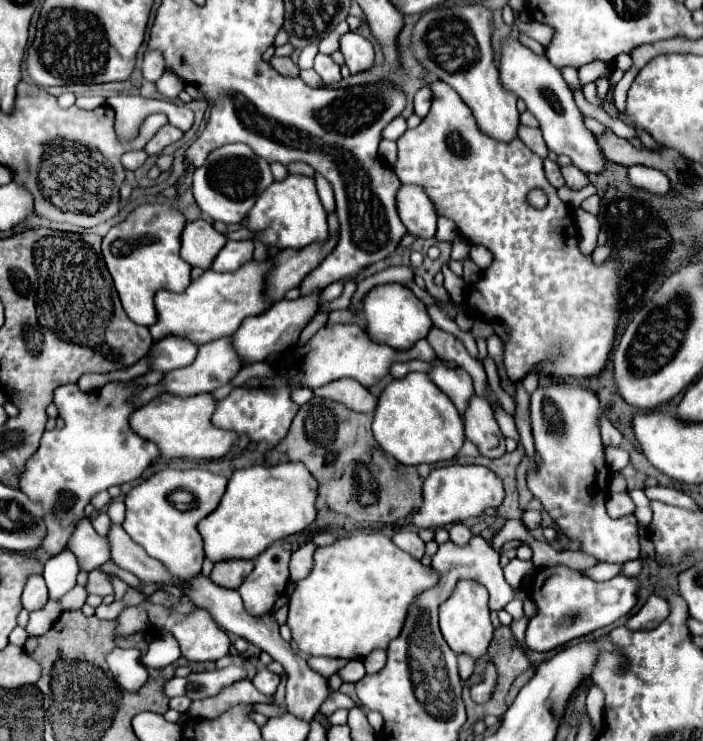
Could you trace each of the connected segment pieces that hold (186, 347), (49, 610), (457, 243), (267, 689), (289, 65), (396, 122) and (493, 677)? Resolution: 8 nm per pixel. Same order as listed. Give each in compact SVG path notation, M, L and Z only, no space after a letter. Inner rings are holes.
M167 337L151 345L147 359L151 371L173 371L185 365L191 365L197 357L197 345L191 345L191 341L181 341L181 337Z
M49 601L49 603L45 605L45 609L33 611L33 613L29 615L29 623L27 623L27 627L25 627L27 637L39 637L39 635L47 633L47 631L51 629L53 621L57 621L57 617L59 617L61 613L63 613L63 609L61 609L61 603L59 603L59 601Z
M457 237L453 241L453 253L451 253L451 257L453 259L465 259L465 257L469 257L469 243L465 239Z
M259 669L257 675L251 679L251 683L255 685L255 689L257 689L259 693L271 697L271 695L275 693L277 685L279 685L279 675L277 675L277 673L271 673L271 671L267 671L267 669Z
M273 55L269 63L281 75L293 75L293 77L299 75L299 67L291 61L291 57L277 57L277 55Z
M399 115L399 117L395 117L385 129L383 129L383 139L389 139L389 141L397 141L403 133L405 133L405 129L407 129L407 125L405 125L405 119Z
M489 661L487 667L485 667L485 673L483 673L483 679L471 687L471 699L475 703L487 703L493 695L493 689L497 685L497 669L495 665Z

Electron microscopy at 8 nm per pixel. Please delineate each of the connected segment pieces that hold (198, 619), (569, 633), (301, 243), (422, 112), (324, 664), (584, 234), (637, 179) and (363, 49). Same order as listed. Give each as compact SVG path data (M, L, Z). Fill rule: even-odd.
M197 609L179 621L171 633L179 641L181 655L187 661L217 661L229 653L231 641L223 629L205 613Z
M565 565L543 567L533 575L529 595L537 605L537 615L529 621L525 643L533 651L551 651L571 639L593 633L627 615L637 603L639 581L635 577L613 577L607 583L595 583L581 571Z
M289 175L285 181L269 185L247 213L247 229L267 249L303 249L311 243L325 243L329 239L327 213L319 201L315 179Z
M423 87L413 97L413 111L415 111L415 115L425 117L427 111L429 111L429 105L431 105L431 93L429 93L429 89Z
M309 657L307 663L311 665L313 671L317 671L323 677L331 677L335 673L335 669L339 669L341 665L347 663L347 659L329 659L329 657Z
M575 209L573 211L577 229L579 229L579 247L585 255L591 255L591 251L595 249L597 243L597 233L599 233L599 221L595 215L583 211L583 209Z
M645 165L629 167L629 181L635 187L643 187L643 189L647 189L651 193L657 193L657 195L665 195L671 187L665 173L653 169L653 167L645 167Z
M349 31L341 37L341 53L345 55L345 63L351 75L365 73L373 69L373 45L361 35Z

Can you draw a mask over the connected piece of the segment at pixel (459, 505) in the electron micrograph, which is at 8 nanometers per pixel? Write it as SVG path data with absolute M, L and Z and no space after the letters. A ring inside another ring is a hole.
M447 465L433 469L423 483L423 507L413 515L415 527L445 527L467 517L481 515L487 507L499 507L503 501L503 483L501 479L479 465Z

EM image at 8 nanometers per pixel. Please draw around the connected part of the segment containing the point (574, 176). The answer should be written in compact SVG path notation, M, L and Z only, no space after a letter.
M567 165L567 167L561 167L561 173L563 173L563 179L565 179L565 185L569 187L569 189L583 189L585 185L589 185L589 179L587 179L587 175L581 171L581 169L577 169L575 165Z

